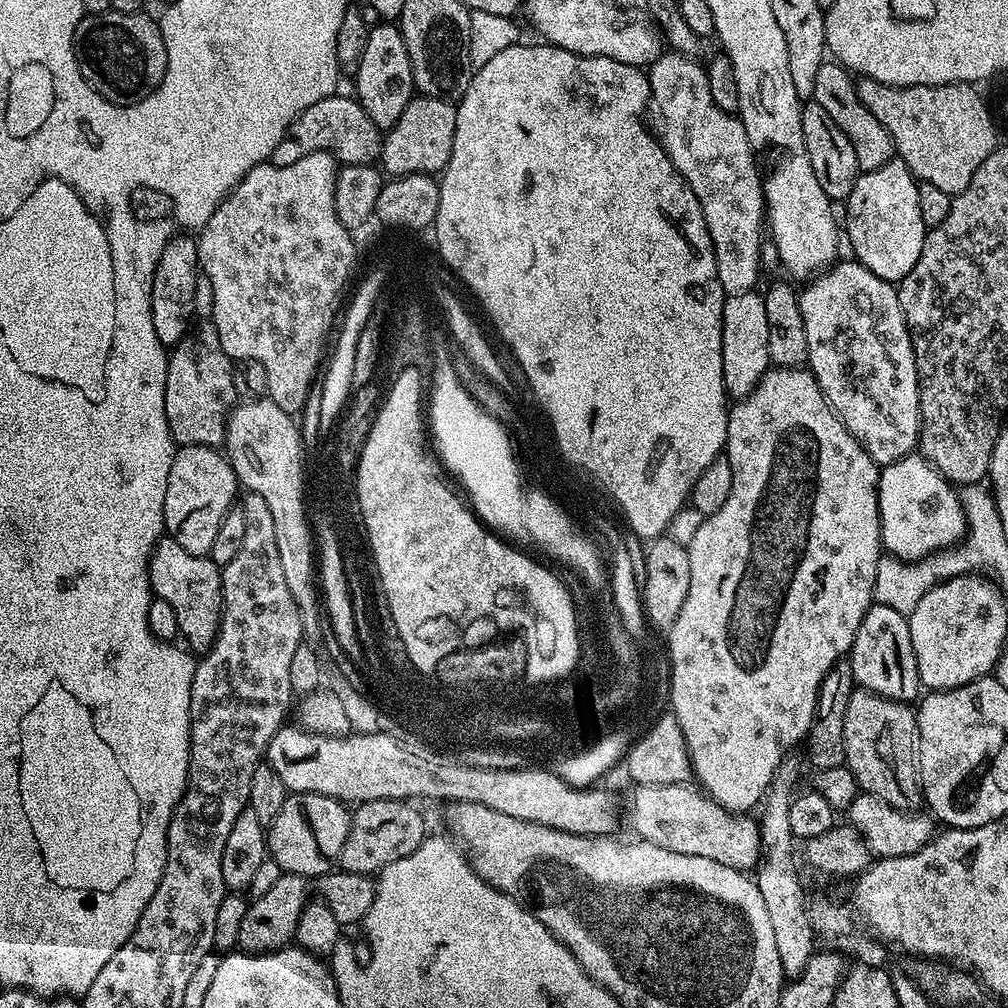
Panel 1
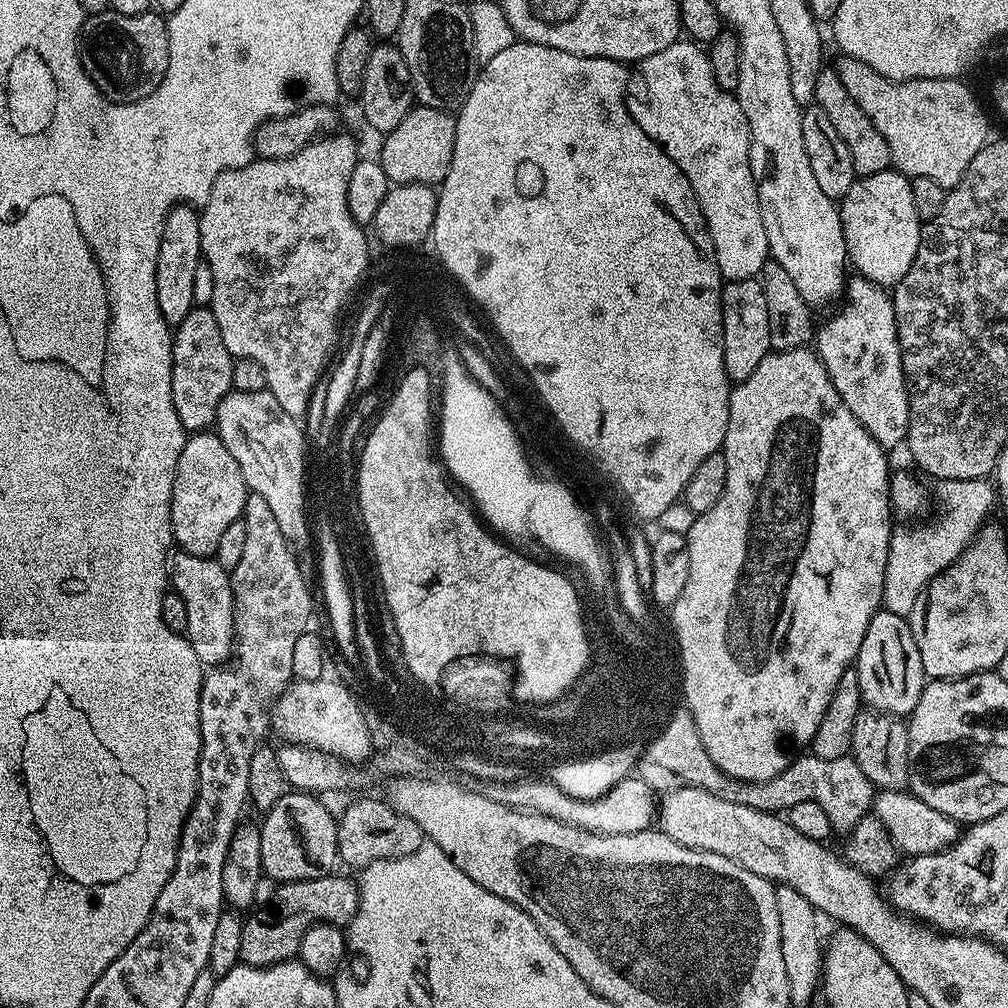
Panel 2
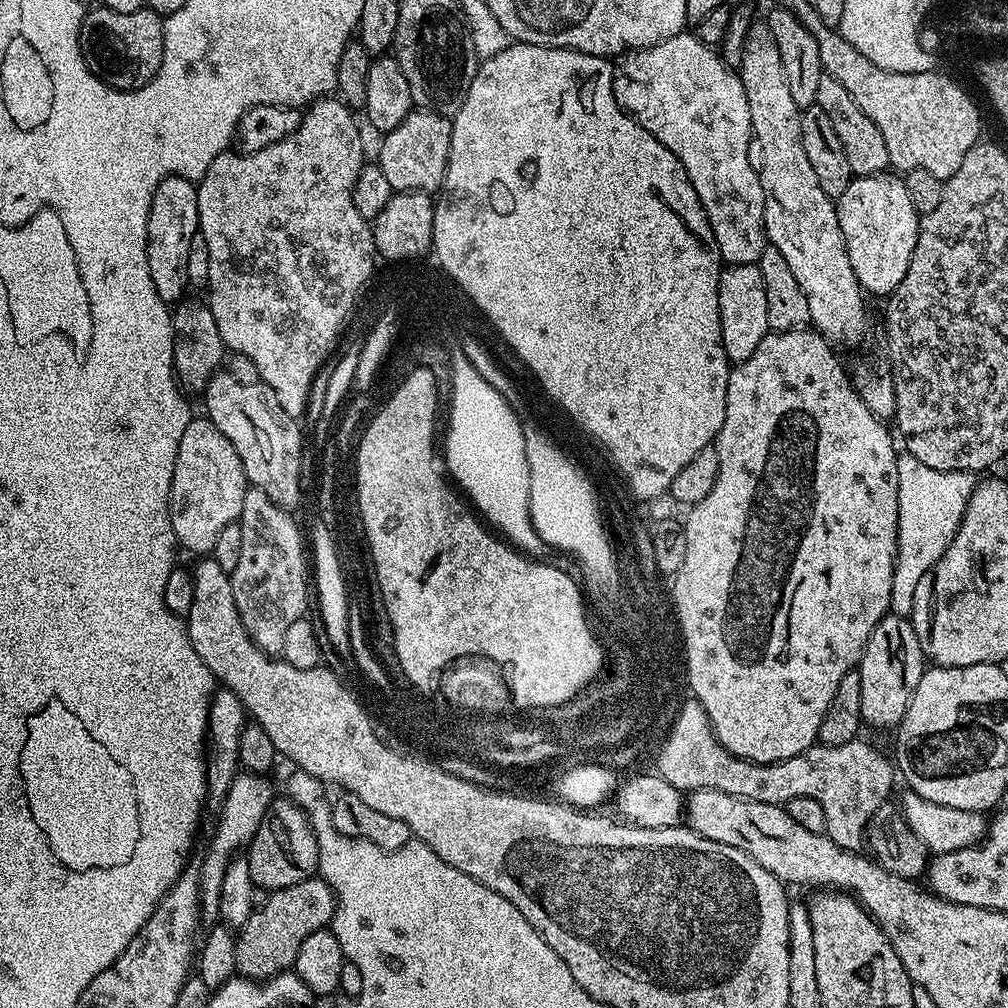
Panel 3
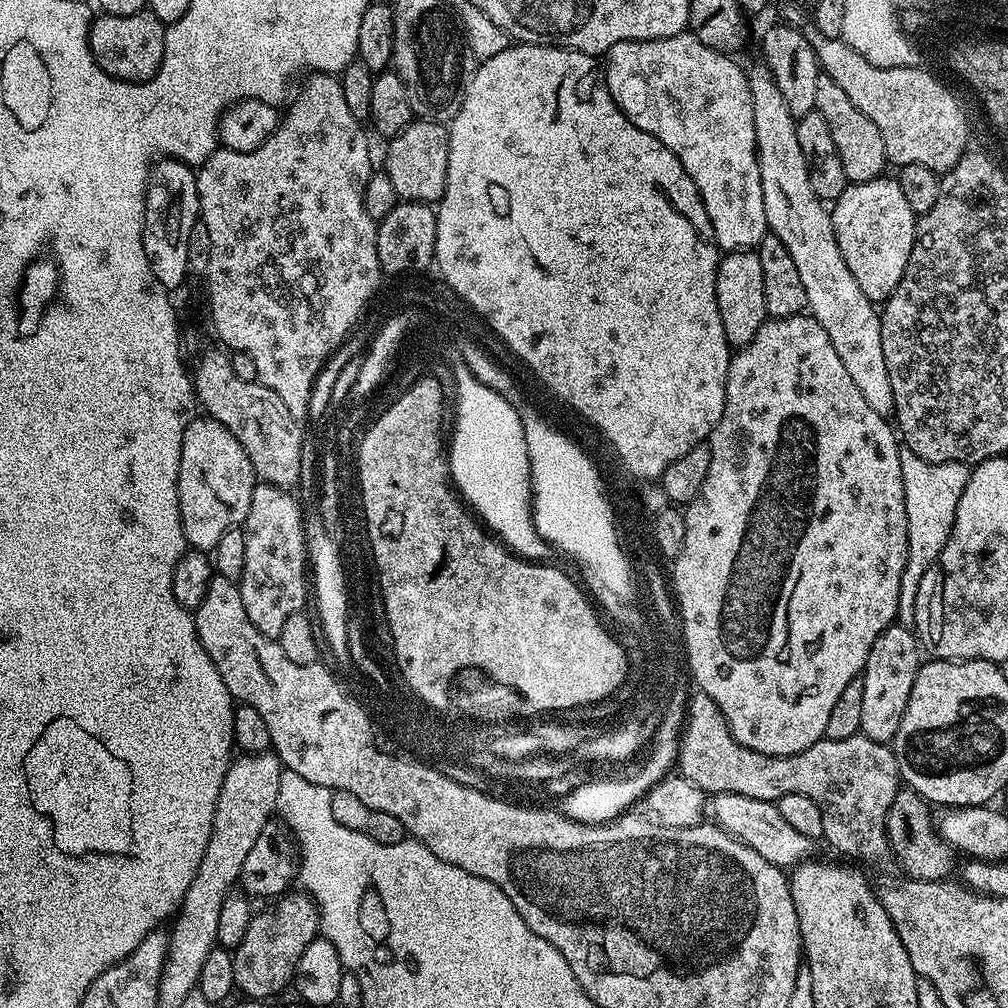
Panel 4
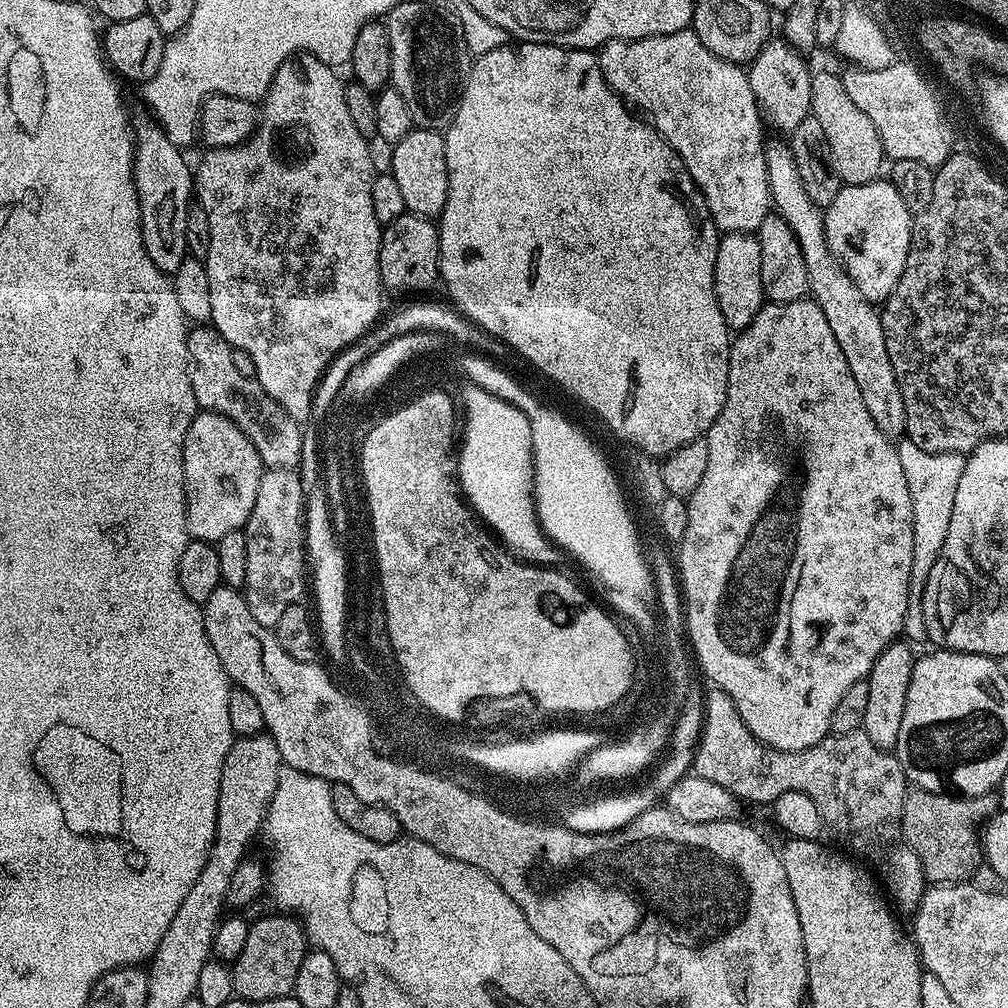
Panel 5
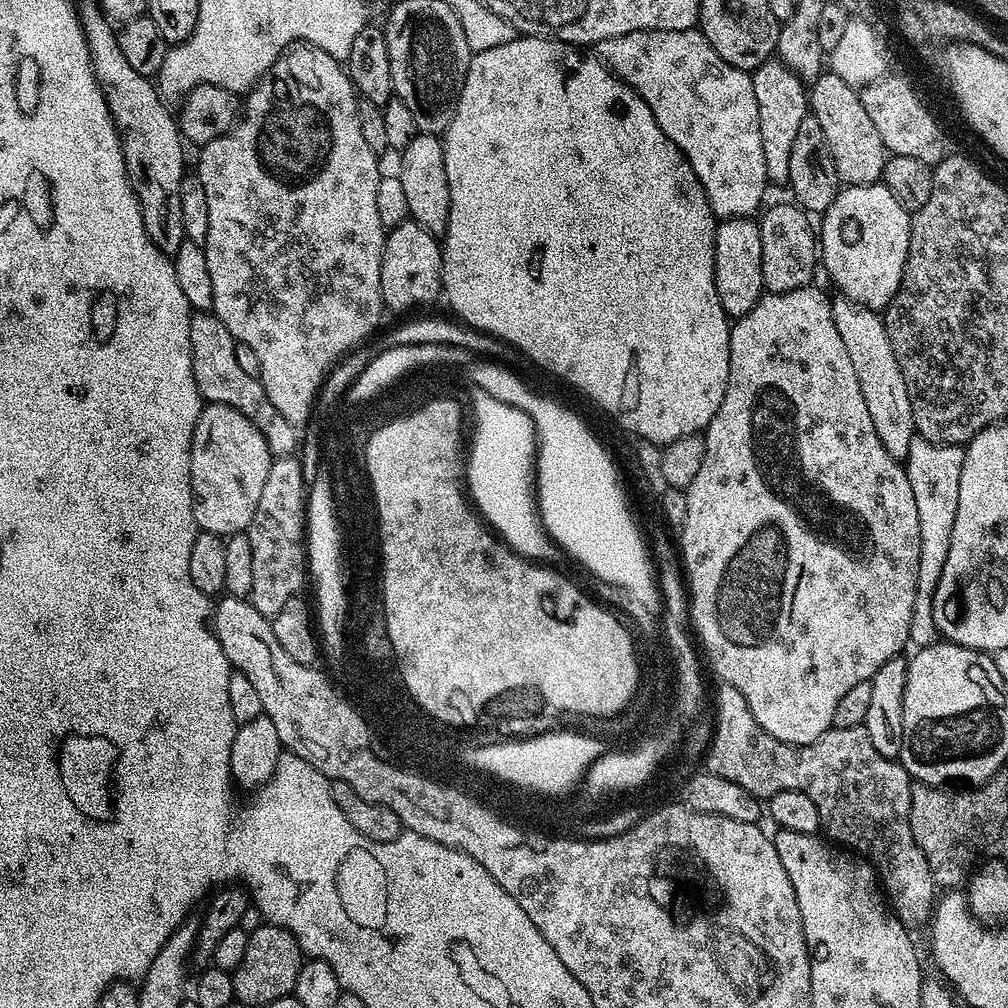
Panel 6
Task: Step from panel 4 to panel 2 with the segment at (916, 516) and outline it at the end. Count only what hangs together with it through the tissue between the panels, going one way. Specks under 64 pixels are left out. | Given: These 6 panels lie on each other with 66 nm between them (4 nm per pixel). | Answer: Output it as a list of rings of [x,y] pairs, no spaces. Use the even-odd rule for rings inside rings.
[[[991,479],[983,480],[942,480],[935,485],[936,500],[940,503],[940,517],[933,524],[921,528],[904,528],[893,531],[886,578],[884,579],[883,611],[893,612],[905,618],[911,617],[918,597],[927,589],[928,583],[942,571],[940,564],[940,544],[948,548],[944,552],[945,561],[954,562],[972,542],[972,537],[980,531],[989,519],[988,511],[994,508],[998,493]]]

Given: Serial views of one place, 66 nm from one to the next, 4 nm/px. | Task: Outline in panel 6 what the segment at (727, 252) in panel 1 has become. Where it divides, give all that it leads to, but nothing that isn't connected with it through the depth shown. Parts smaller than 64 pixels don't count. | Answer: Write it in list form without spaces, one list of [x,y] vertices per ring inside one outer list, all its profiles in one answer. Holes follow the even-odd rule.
[[[687,28],[686,30],[650,30],[649,32],[622,34],[618,38],[606,38],[600,44],[595,45],[594,52],[607,65],[612,75],[624,81],[628,87],[633,88],[646,102],[646,106],[650,106],[650,110],[654,114],[658,126],[666,134],[666,138],[670,138],[670,142],[674,142],[678,146],[680,153],[690,162],[690,166],[694,170],[698,182],[703,186],[706,198],[710,202],[713,216],[720,220],[733,220],[739,216],[752,218],[761,211],[762,205],[765,203],[765,201],[763,202],[764,187],[769,187],[770,181],[766,174],[766,154],[762,154],[762,134],[758,130],[758,102],[754,98],[754,86],[749,73],[743,72],[741,68],[730,66],[730,62],[718,58],[714,46],[710,46],[710,42],[706,42],[704,35],[696,28]]]

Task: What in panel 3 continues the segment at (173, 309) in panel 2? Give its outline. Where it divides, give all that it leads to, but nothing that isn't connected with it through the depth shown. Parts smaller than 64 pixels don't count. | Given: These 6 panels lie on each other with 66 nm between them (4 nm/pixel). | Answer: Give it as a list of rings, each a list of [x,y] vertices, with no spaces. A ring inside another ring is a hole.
[[[168,176],[160,181],[152,194],[152,206],[148,219],[148,261],[150,262],[150,278],[154,278],[154,290],[158,290],[158,298],[169,306],[176,306],[185,299],[184,288],[189,287],[186,268],[190,262],[190,244],[198,234],[200,219],[198,218],[197,185],[181,176]]]

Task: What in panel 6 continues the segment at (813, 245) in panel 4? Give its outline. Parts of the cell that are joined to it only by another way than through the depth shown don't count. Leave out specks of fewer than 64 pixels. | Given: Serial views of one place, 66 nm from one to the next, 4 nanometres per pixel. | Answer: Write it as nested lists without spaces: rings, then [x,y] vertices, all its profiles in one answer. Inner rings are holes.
[[[836,298],[831,303],[834,326],[838,326],[838,338],[842,338],[846,354],[854,365],[854,375],[858,378],[858,386],[862,386],[862,398],[866,398],[866,410],[874,422],[874,430],[878,430],[878,439],[882,446],[886,446],[886,454],[890,454],[895,460],[907,461],[910,442],[916,430],[914,414],[910,414],[910,394],[906,394],[906,382],[902,382],[902,370],[898,370],[898,358],[894,358],[894,346],[890,346],[884,317],[879,311],[863,308],[853,300]]]

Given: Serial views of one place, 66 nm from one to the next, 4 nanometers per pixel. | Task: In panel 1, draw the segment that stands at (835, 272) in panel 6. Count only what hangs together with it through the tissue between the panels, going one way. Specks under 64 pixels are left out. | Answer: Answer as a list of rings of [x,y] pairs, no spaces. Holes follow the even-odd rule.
[[[894,158],[886,166],[878,166],[878,170],[860,172],[854,182],[854,190],[850,190],[843,205],[842,228],[846,233],[846,244],[852,247],[851,255],[866,270],[878,274],[878,278],[899,282],[914,270],[914,262],[918,262],[918,254],[922,254],[925,226],[922,222],[922,210],[918,210],[918,190],[920,184],[902,161]]]

